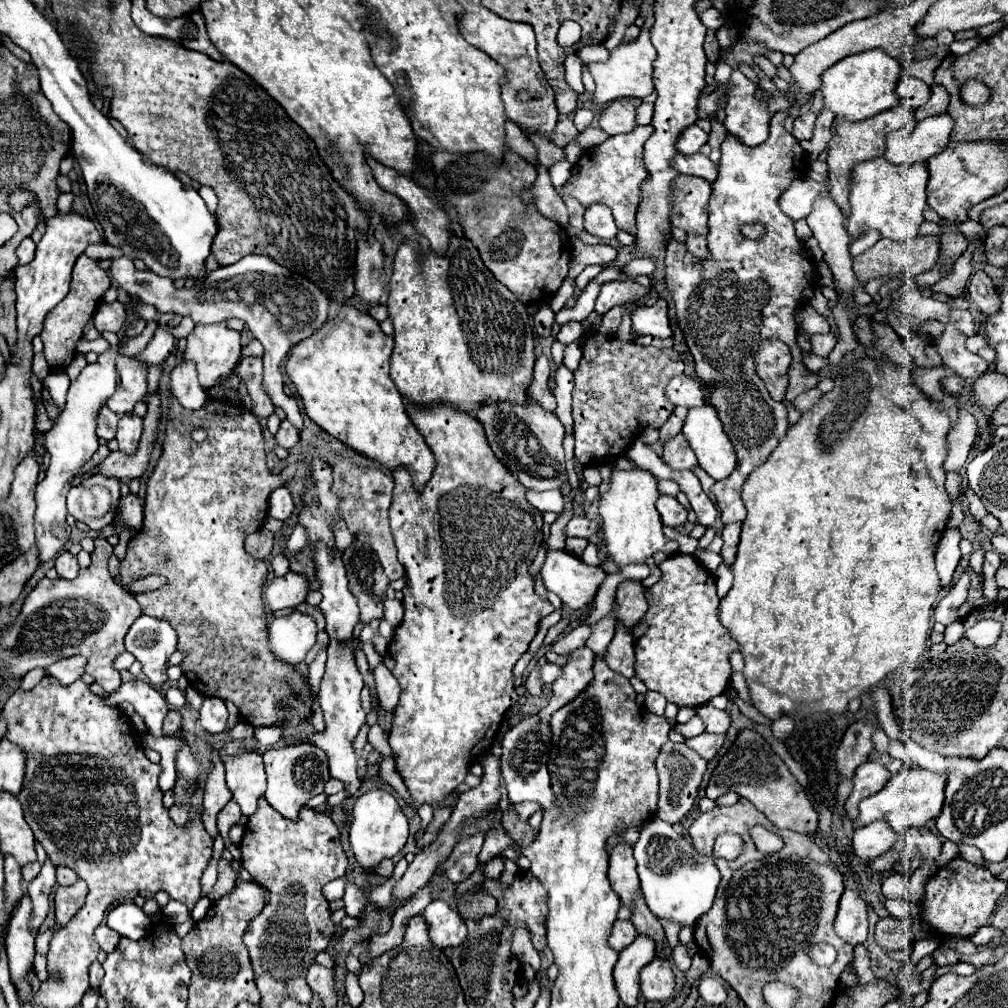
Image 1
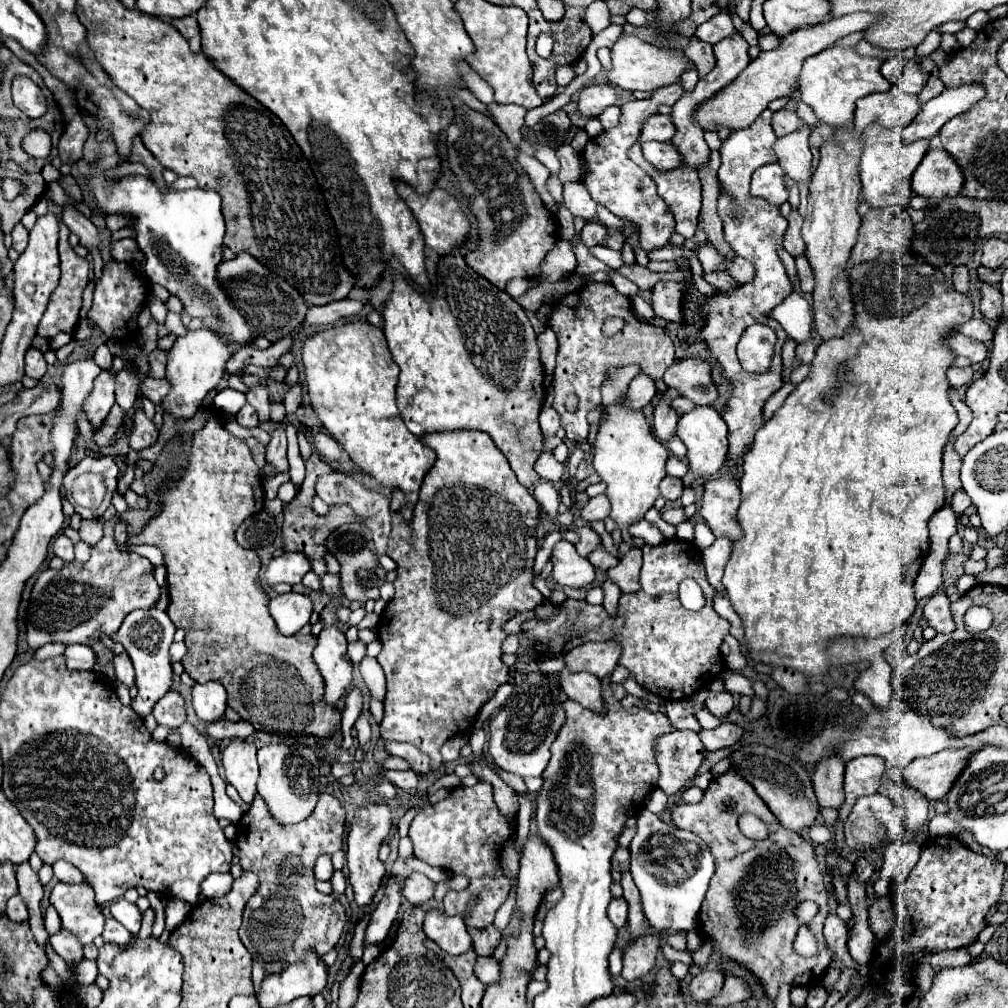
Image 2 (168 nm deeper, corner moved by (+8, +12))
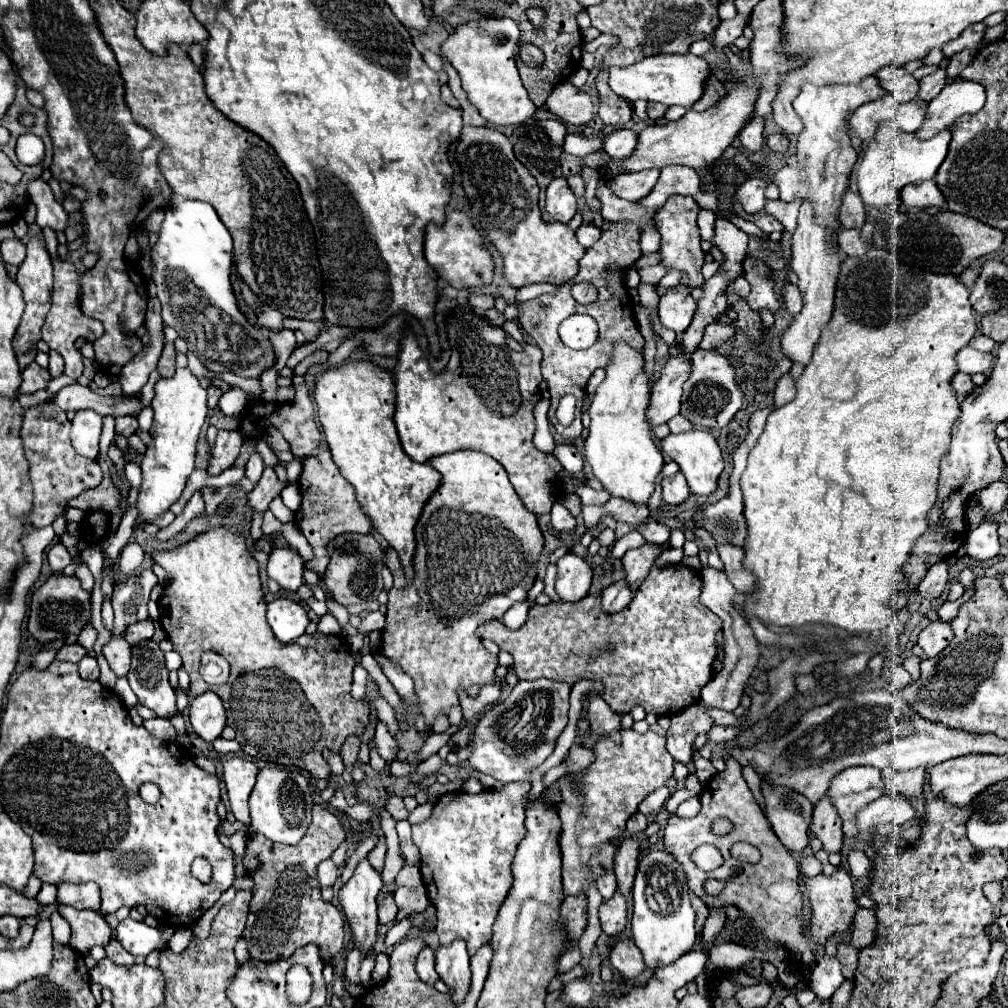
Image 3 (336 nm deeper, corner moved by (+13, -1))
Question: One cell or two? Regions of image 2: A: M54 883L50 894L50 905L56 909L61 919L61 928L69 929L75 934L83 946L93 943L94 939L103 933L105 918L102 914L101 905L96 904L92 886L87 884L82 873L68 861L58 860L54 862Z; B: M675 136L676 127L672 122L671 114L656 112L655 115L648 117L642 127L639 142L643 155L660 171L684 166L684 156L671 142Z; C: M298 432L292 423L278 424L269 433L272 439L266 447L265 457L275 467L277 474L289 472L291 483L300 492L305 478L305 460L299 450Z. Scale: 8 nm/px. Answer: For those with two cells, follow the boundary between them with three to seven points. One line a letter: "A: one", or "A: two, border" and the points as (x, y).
A: two, border (54, 881), (62, 880), (68, 883), (85, 882)
B: two, border (670, 142), (651, 140), (641, 144)
C: two, border (284, 424), (286, 460), (289, 471)

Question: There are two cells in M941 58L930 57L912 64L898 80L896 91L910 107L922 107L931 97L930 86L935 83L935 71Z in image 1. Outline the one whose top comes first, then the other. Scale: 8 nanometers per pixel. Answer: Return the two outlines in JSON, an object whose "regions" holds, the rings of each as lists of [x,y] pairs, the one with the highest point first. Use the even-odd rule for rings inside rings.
{"regions":[[[[935,56],[923,59],[920,62],[912,64],[906,69],[906,71],[914,75],[914,77],[922,79],[922,81],[924,81],[924,83],[928,84],[929,86],[932,86],[932,84],[935,83],[936,68],[940,66],[941,60],[941,58]]],[[[907,71],[898,80],[896,91],[900,99],[914,109],[928,103],[931,97],[930,86]]]]}

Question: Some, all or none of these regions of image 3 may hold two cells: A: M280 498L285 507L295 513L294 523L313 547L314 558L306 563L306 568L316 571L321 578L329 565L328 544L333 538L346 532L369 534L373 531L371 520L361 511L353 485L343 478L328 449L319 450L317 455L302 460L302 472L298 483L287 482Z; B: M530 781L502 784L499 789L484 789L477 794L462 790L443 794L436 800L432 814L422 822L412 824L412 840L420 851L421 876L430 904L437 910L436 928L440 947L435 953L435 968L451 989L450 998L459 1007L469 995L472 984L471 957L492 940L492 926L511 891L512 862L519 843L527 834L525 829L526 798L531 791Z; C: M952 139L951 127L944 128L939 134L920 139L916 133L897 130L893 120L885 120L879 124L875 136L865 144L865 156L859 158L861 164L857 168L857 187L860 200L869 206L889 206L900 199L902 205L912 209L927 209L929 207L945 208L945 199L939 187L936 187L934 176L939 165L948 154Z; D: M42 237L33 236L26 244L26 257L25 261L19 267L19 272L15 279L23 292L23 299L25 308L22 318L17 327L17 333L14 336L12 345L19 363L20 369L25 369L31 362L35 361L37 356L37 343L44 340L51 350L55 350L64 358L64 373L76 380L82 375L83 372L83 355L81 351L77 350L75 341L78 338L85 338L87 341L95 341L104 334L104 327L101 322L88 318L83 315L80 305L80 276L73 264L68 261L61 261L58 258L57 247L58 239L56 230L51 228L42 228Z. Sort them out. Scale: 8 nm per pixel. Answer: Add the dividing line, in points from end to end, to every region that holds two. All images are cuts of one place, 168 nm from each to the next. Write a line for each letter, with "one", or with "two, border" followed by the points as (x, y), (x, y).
A: two, border (298, 483), (301, 503), (296, 513)
B: two, border (441, 945), (448, 945), (456, 938), (460, 938), (465, 943), (470, 957)
C: two, border (933, 178), (930, 177), (923, 181), (907, 184), (900, 192)
D: two, border (41, 238), (53, 268), (51, 303), (41, 327), (42, 338)

